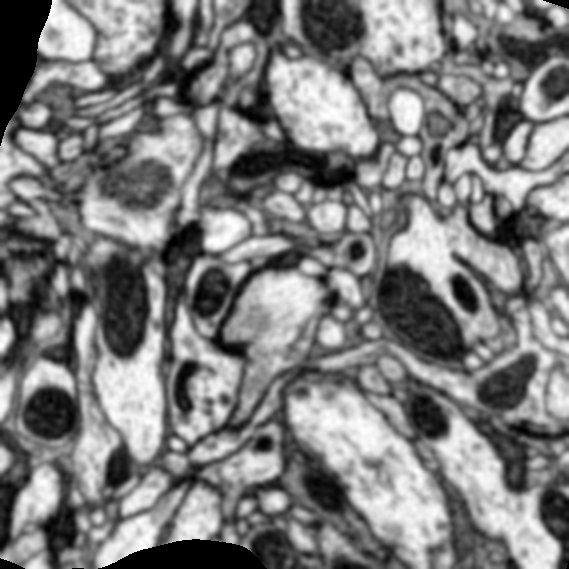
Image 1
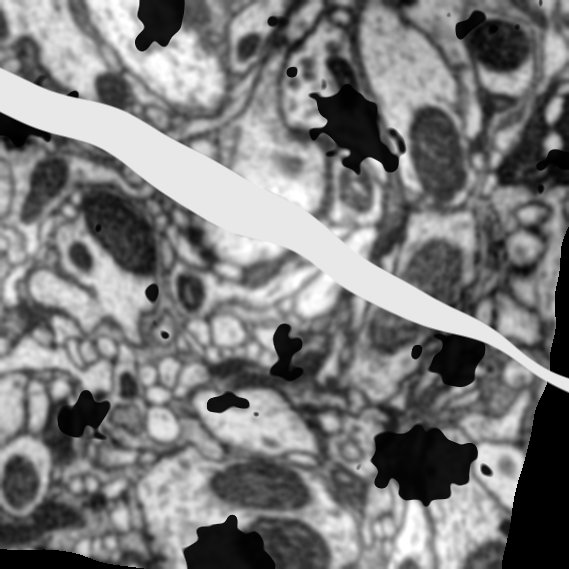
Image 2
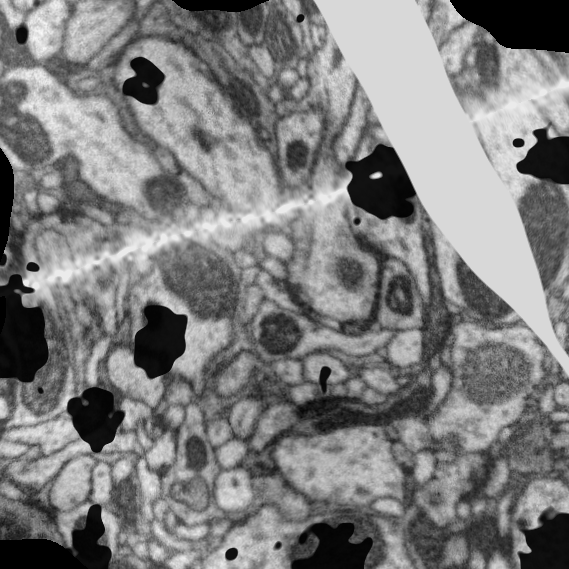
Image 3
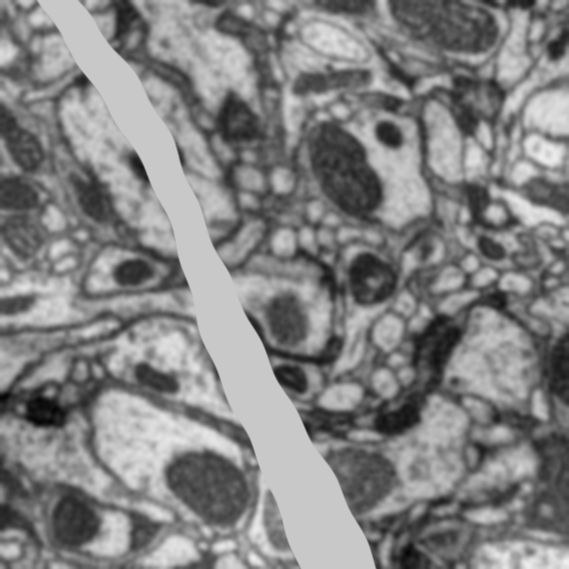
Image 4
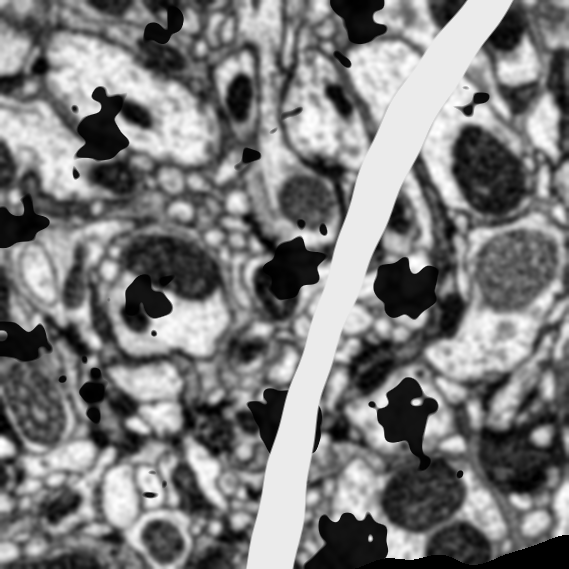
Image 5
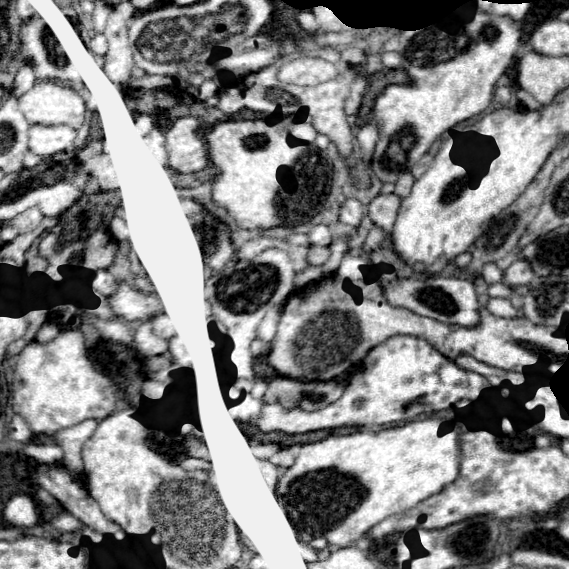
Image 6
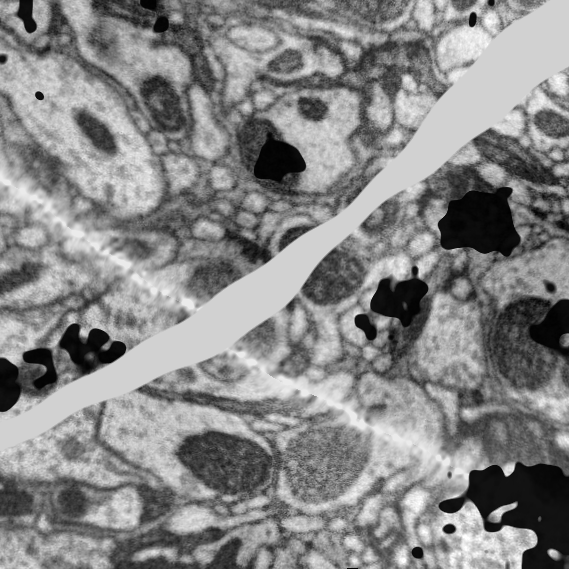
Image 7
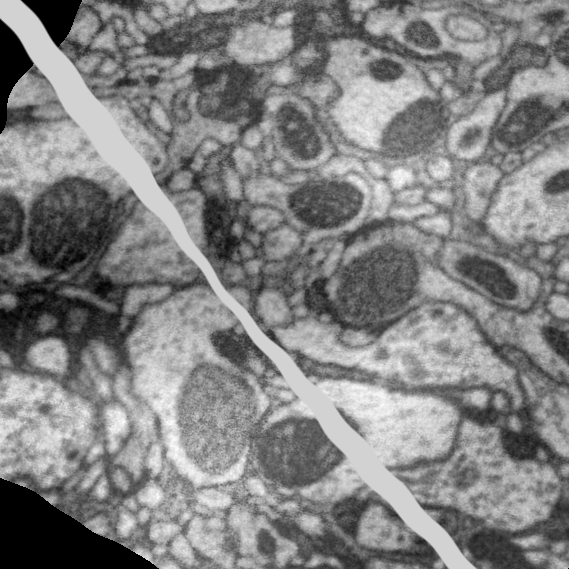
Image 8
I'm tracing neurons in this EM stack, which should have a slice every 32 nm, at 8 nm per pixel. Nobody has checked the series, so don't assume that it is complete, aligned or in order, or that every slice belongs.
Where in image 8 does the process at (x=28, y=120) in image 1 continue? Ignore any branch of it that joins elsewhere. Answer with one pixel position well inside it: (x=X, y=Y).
(x=99, y=526)

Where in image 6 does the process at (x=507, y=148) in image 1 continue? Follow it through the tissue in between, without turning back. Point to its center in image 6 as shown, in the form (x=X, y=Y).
(x=44, y=141)

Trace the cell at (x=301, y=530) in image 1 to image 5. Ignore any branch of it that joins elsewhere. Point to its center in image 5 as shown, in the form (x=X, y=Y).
(x=189, y=19)

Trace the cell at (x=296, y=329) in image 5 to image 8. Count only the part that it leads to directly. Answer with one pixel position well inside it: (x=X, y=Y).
(x=264, y=218)

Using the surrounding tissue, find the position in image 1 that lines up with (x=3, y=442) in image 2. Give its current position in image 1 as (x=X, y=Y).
(x=561, y=118)

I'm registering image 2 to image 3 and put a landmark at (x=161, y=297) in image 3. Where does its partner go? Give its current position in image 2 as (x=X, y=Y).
(x=86, y=239)

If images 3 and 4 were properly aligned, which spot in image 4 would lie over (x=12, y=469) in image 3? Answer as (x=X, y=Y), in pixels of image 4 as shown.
(x=560, y=35)

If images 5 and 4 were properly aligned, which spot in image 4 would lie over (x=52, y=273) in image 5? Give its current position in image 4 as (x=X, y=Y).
(x=335, y=57)

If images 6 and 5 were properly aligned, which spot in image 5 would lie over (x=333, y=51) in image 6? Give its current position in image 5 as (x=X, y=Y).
(x=13, y=251)

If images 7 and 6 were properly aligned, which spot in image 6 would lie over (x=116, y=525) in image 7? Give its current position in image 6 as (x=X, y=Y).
(x=421, y=567)

